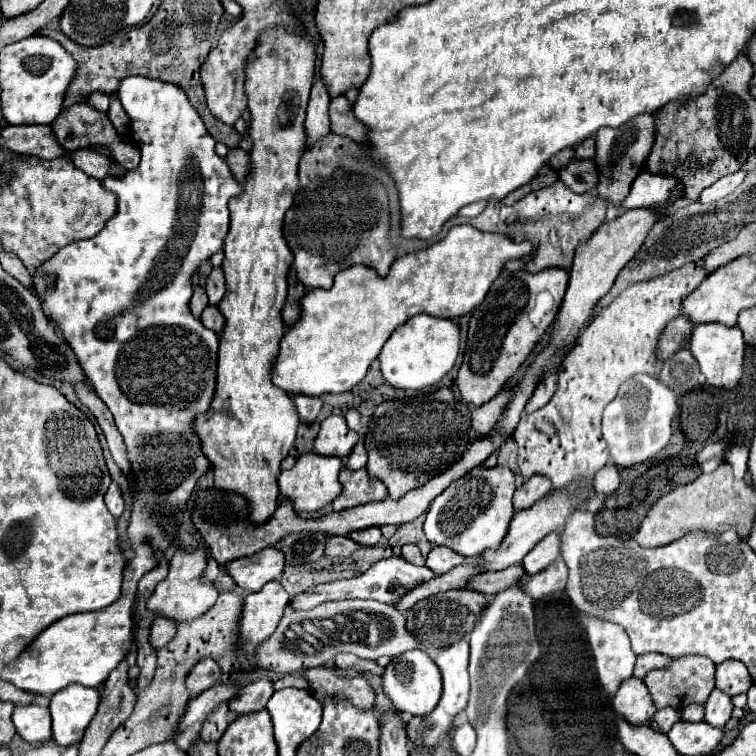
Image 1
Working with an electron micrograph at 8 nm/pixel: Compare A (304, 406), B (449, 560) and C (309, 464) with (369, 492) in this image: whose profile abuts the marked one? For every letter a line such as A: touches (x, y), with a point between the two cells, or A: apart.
A: apart
B: apart
C: touches (340, 482)

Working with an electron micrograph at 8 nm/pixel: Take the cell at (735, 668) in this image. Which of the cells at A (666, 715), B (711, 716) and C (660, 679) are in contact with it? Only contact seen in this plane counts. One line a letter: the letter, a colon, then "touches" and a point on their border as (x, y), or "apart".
A: apart
B: touches (723, 692)
C: touches (715, 676)

